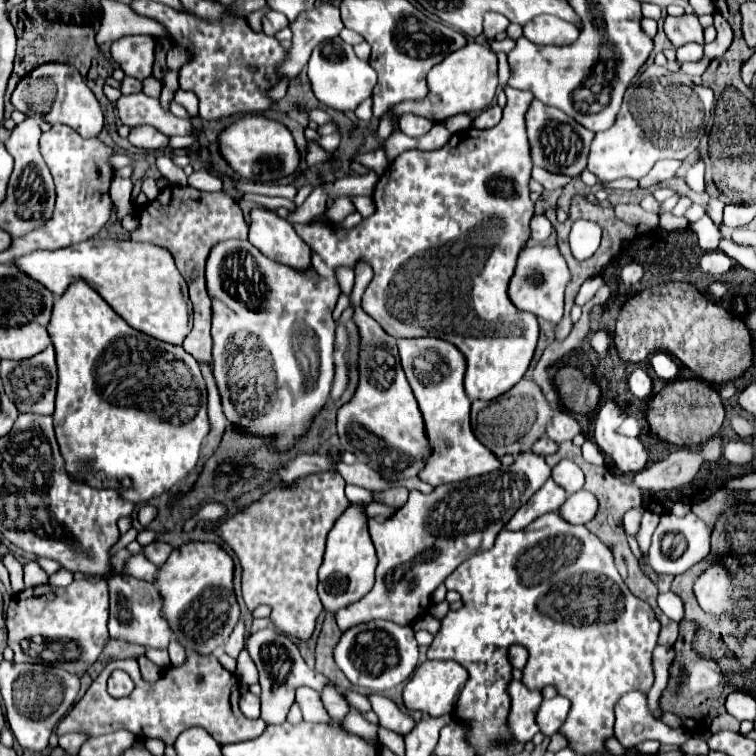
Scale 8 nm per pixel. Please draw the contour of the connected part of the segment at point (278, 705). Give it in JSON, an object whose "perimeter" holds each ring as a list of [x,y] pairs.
{"perimeter":[[[262,629],[248,639],[246,647],[248,647],[248,653],[250,653],[259,672],[259,684],[262,688],[262,719],[268,725],[280,725],[286,721],[288,709],[294,703],[294,693],[298,687],[306,685],[316,691],[322,691],[326,685],[330,685],[328,677],[310,669],[304,663],[296,643],[288,635],[284,635],[282,631]]]}

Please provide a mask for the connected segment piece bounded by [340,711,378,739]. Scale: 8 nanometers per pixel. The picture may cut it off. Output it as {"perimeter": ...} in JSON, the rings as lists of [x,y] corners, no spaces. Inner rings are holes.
{"perimeter":[[[350,711],[340,721],[340,727],[346,729],[346,731],[350,731],[350,733],[356,733],[356,735],[360,735],[364,739],[376,739],[376,735],[378,735],[378,727],[372,725],[372,723],[368,723],[366,719],[362,719],[362,715],[356,713],[356,711]]]}

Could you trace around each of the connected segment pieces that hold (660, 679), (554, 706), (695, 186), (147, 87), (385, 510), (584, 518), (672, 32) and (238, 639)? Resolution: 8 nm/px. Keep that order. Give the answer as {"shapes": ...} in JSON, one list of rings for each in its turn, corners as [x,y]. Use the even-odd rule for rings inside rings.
{"shapes":[[[[656,647],[652,651],[652,669],[654,669],[654,685],[650,689],[650,701],[658,701],[660,693],[668,683],[668,667],[674,659],[672,647]]],[[[556,695],[550,701],[544,701],[540,705],[538,715],[536,715],[536,721],[540,725],[540,731],[546,737],[552,737],[564,725],[564,719],[566,719],[568,711],[570,711],[570,701],[564,699],[562,695]]],[[[696,161],[692,165],[692,169],[686,173],[686,185],[696,193],[702,195],[704,193],[704,163]]],[[[150,76],[142,81],[143,92],[153,98],[159,98],[163,85],[156,78]]],[[[372,502],[366,507],[366,515],[372,518],[377,515],[382,515],[385,518],[389,518],[394,512],[395,512],[394,508],[392,509],[387,505],[376,502]]],[[[578,491],[566,499],[566,503],[558,509],[560,517],[572,525],[586,525],[598,511],[598,499],[588,491]]],[[[682,15],[682,17],[666,17],[664,33],[672,41],[674,47],[682,47],[686,43],[704,45],[704,29],[698,21],[698,15]]],[[[240,619],[238,625],[234,627],[234,631],[232,631],[232,635],[230,635],[230,639],[228,639],[224,651],[226,651],[230,657],[238,657],[242,645],[244,645],[244,621]]]]}

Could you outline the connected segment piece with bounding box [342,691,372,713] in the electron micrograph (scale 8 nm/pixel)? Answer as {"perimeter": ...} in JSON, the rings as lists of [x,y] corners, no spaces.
{"perimeter":[[[342,691],[342,695],[348,699],[348,703],[359,710],[360,713],[365,713],[371,710],[370,701],[367,697],[357,693],[356,691]]]}

